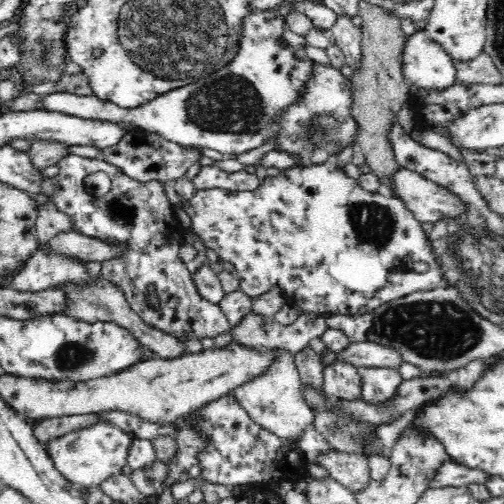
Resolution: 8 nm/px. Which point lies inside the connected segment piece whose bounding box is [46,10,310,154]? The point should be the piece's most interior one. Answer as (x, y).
(231, 110)

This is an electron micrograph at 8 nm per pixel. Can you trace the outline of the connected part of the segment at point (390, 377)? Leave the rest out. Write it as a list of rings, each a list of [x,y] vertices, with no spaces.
[[[359,365],[357,367],[361,378],[361,396],[372,402],[388,400],[392,392],[397,392],[398,384],[403,378],[396,369],[373,365]]]

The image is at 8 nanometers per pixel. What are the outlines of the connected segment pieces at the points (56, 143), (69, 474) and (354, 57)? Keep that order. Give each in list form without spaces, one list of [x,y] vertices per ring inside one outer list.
[[[35,134],[26,136],[26,141],[28,141],[27,152],[30,158],[38,168],[42,169],[52,164],[58,164],[62,158],[70,154],[70,146],[74,145],[63,140],[42,138],[35,136]]]
[[[98,421],[79,428],[75,432],[62,436],[58,441],[50,442],[46,446],[47,452],[53,458],[56,469],[68,479],[70,483],[82,486],[99,486],[113,476],[122,474],[122,468],[128,465],[128,455],[138,440],[132,433],[108,424],[106,421]]]
[[[337,16],[330,30],[336,39],[335,44],[338,45],[346,55],[346,63],[351,65],[352,68],[356,67],[358,60],[360,60],[362,43],[361,30],[352,24],[350,17],[346,16]]]

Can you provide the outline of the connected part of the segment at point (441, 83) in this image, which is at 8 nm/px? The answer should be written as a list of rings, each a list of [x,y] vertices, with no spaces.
[[[422,28],[402,49],[403,73],[409,84],[438,90],[458,82],[455,59],[441,44],[429,39]]]

